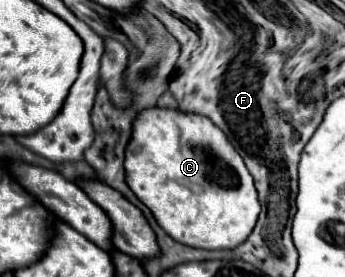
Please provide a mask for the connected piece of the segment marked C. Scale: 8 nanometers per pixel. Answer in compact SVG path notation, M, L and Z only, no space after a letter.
M160 106L142 110L134 118L134 132L124 156L124 170L130 190L146 204L146 208L150 208L160 228L180 244L204 250L236 248L250 236L258 220L260 202L254 180L230 140L206 116Z

